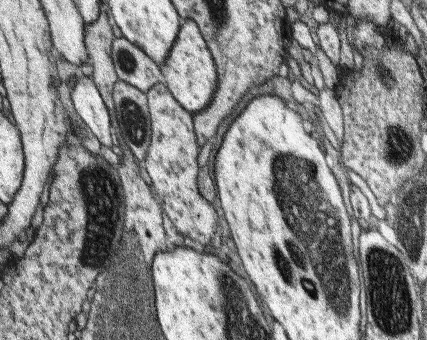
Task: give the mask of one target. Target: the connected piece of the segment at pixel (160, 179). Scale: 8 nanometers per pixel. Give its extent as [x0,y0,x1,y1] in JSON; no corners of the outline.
[139,83,216,245]

